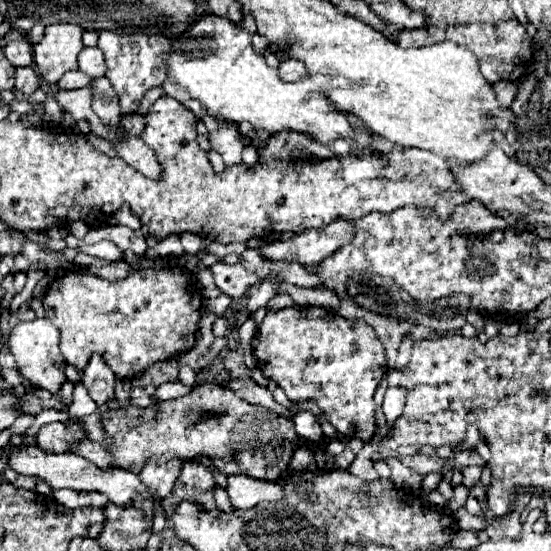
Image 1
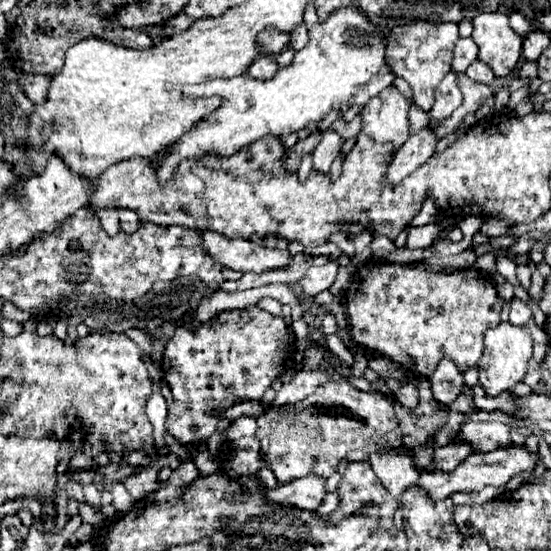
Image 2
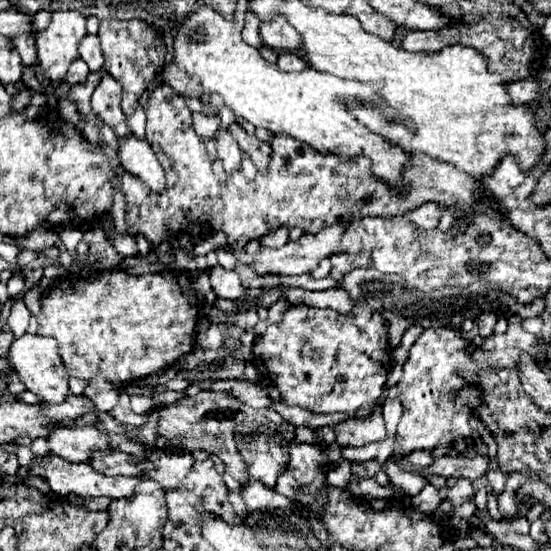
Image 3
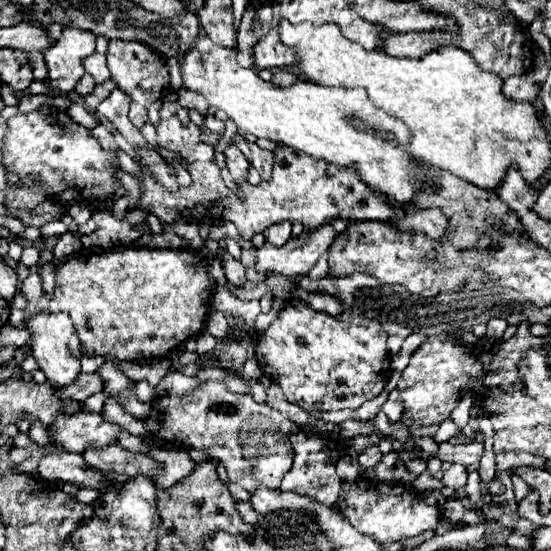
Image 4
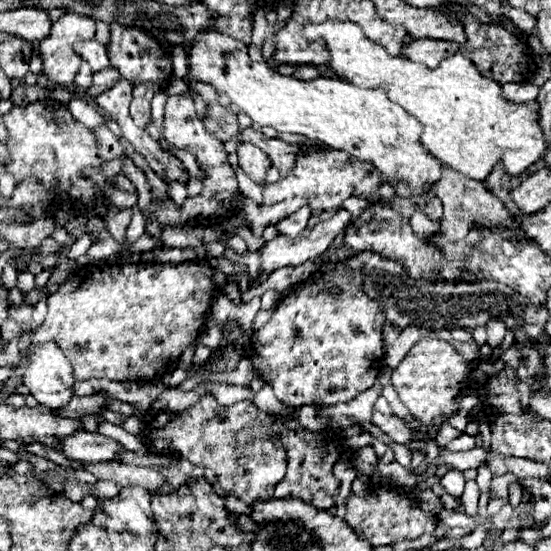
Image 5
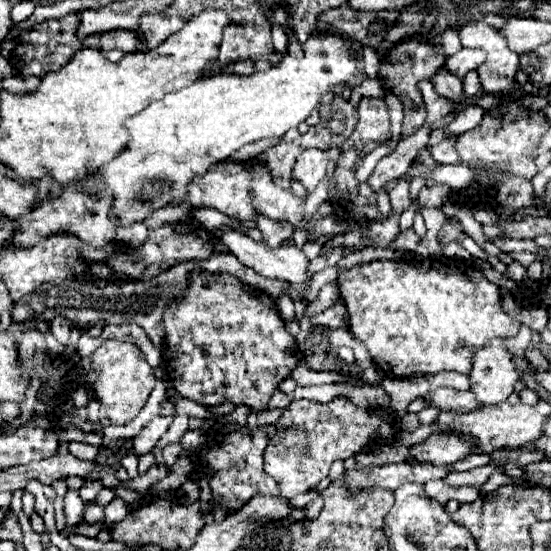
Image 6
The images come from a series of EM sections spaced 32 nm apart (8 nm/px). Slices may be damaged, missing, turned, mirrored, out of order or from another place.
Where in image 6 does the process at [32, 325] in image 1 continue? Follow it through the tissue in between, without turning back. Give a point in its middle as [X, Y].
[493, 374]

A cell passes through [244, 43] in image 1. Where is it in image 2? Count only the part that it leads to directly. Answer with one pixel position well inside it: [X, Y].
[340, 54]

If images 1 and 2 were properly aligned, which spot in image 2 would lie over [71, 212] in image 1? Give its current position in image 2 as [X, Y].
[478, 208]

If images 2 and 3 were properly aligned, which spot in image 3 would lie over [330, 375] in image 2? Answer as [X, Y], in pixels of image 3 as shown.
[217, 384]

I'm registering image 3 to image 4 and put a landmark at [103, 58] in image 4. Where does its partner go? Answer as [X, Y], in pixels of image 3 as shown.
[96, 41]

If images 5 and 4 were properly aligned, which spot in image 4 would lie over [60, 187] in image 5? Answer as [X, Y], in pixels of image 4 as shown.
[63, 178]

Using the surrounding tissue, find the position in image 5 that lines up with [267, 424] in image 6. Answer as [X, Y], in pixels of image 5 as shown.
[279, 426]

